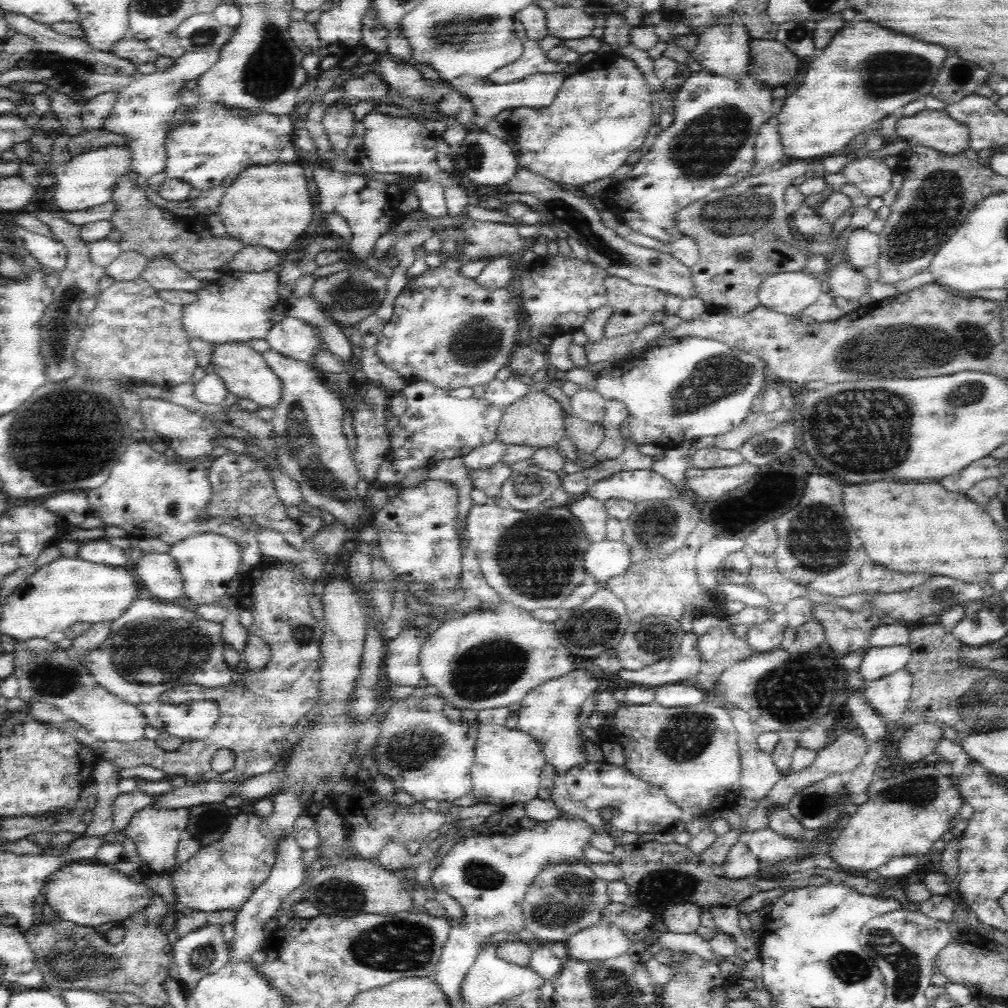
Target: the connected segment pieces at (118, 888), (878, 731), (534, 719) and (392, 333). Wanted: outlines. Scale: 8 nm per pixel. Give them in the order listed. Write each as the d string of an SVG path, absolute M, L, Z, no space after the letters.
M72 862L53 872L47 882L46 904L68 921L80 926L95 927L112 922L124 923L132 917L145 914L156 891L141 879L118 871L115 866L89 862Z
M851 690L848 694L848 710L852 713L853 720L855 720L856 727L862 729L868 744L873 742L882 742L886 740L887 723L877 715L877 713L866 702L862 692L854 692Z
M574 670L544 686L538 686L522 700L517 728L541 744L545 763L552 765L557 775L568 774L572 768L588 762L584 738L579 734L582 723L579 716L588 697L597 693L597 684L596 674L588 670Z
M447 258L440 266L427 270L424 274L420 274L416 280L410 280L410 282L406 284L406 288L402 290L402 294L398 296L398 300L395 302L393 317L382 329L378 342L376 342L376 355L378 355L380 362L382 362L386 368L392 369L392 371L398 373L408 385L414 381L424 381L432 384L432 386L438 389L442 389L443 391L463 386L474 388L474 386L482 386L482 384L486 385L490 380L494 379L494 375L500 370L500 368L504 368L504 366L508 364L510 354L517 347L519 338L523 335L518 328L520 322L518 322L518 312L516 311L517 306L512 304L512 296L510 296L510 292L504 288L502 288L502 290L492 290L492 292L489 292L488 290L481 288L476 283L476 280L464 278L464 276L460 274L460 267L461 261Z

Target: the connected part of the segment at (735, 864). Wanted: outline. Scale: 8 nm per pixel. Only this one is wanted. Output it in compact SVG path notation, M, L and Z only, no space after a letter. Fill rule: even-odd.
M744 840L738 841L729 850L724 859L723 867L725 870L724 877L730 880L743 879L761 872L758 857L750 852L749 846Z

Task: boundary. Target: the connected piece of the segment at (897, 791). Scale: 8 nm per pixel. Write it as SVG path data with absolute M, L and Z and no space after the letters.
M924 766L916 768L912 772L906 772L904 776L898 778L881 778L875 775L872 783L867 788L868 800L861 804L844 824L833 840L831 846L832 860L838 862L844 868L854 868L854 870L877 870L878 866L886 864L889 860L905 856L924 856L930 851L932 844L942 838L942 834L950 831L954 822L958 820L958 811L966 800L959 791L958 784L948 783L951 776L944 776L936 766Z

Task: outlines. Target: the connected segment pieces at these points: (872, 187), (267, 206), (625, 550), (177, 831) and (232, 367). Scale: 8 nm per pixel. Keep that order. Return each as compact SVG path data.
M874 158L850 160L850 164L832 176L825 176L825 189L832 194L838 193L846 184L852 184L861 190L868 199L882 197L892 189L892 173L883 161Z
M278 162L268 165L268 168L254 166L240 172L238 178L226 188L217 216L224 223L229 236L245 244L230 261L231 270L244 272L272 270L276 264L280 264L280 252L290 248L306 232L306 228L312 222L314 206L306 186L304 170L295 162Z
M606 538L591 543L585 552L585 572L596 582L606 582L624 574L632 563L630 547L623 540L614 542Z
M143 808L132 817L128 828L123 832L132 839L137 846L141 859L148 866L149 872L170 875L177 866L176 851L179 842L185 836L189 823L189 809L160 810Z
M245 343L215 344L212 357L213 372L218 374L225 382L230 394L238 398L248 398L258 405L258 408L268 408L275 410L277 404L281 402L283 388L280 378L268 366L263 354L254 351Z

